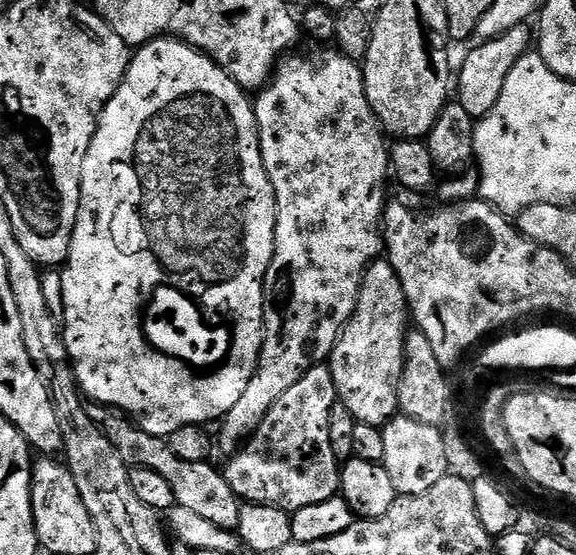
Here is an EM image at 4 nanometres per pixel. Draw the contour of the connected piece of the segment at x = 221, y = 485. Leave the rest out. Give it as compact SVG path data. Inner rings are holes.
M86 403L86 412L92 422L106 435L112 446L115 446L123 462L129 468L146 468L155 470L167 482L171 482L171 490L175 493L177 507L191 510L191 514L199 514L199 518L207 518L207 522L215 522L215 526L236 530L239 526L239 510L243 501L231 490L224 471L220 467L212 468L209 462L183 462L171 450L168 439L164 436L147 434L130 417L105 404Z

